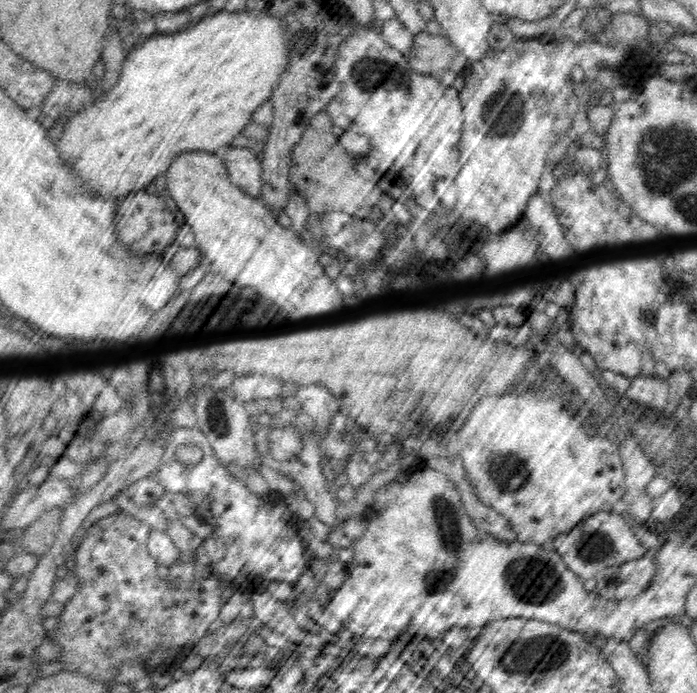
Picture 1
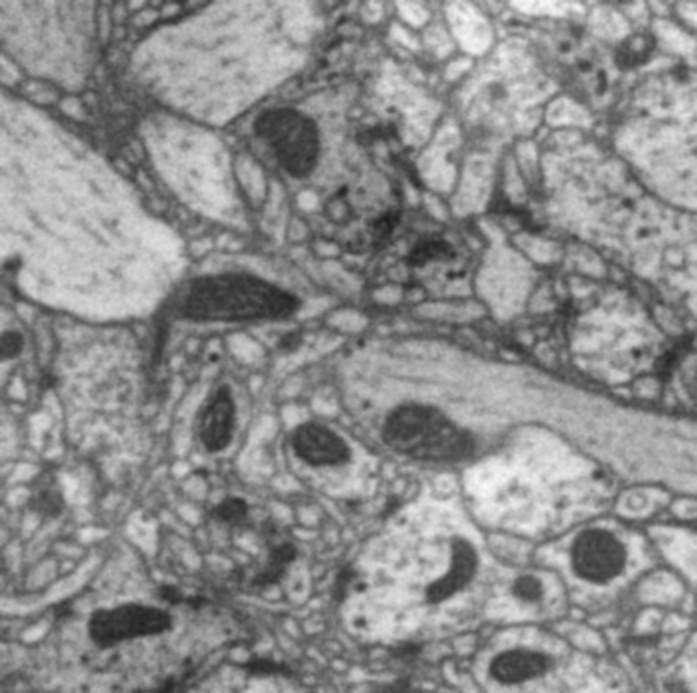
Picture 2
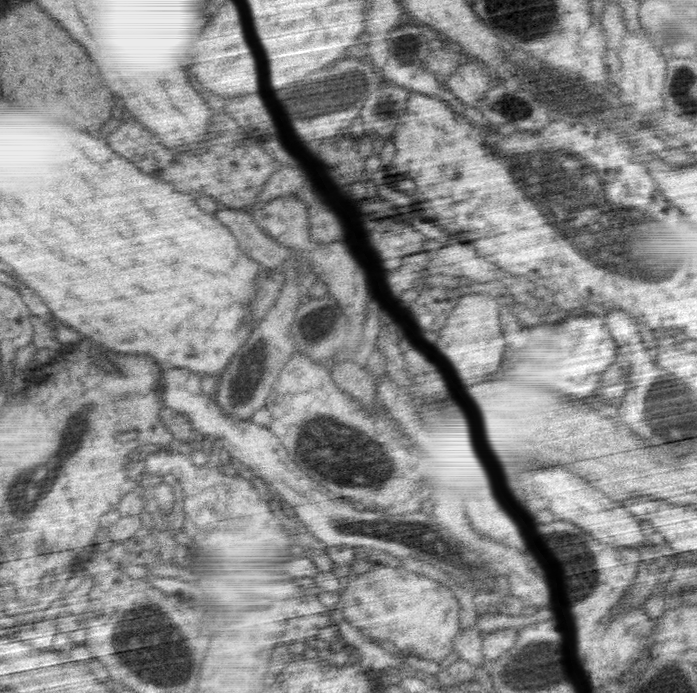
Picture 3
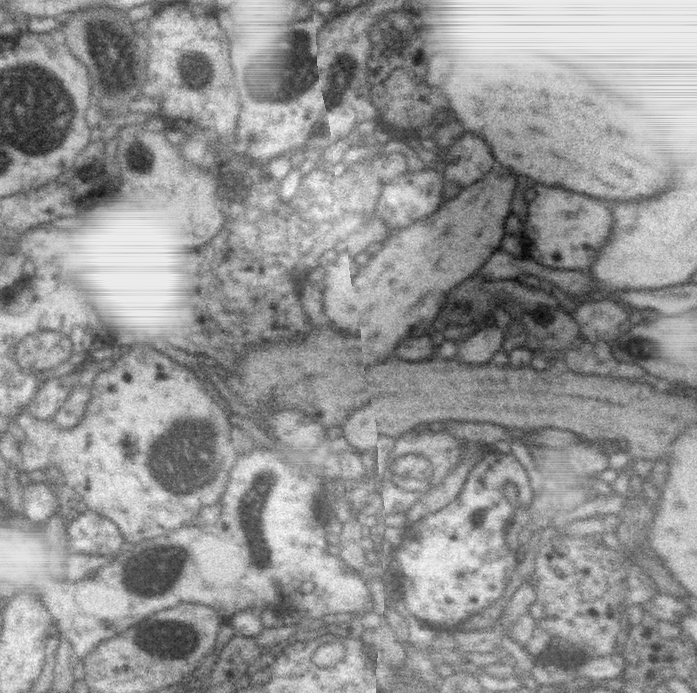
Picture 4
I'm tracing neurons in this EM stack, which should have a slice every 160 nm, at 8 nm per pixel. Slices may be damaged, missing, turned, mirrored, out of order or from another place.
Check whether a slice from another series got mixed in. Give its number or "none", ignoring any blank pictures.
none

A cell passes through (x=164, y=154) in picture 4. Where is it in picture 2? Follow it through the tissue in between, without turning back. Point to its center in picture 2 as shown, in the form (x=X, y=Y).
(x=505, y=280)

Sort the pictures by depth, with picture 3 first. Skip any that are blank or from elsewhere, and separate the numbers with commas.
3, 2, 1, 4

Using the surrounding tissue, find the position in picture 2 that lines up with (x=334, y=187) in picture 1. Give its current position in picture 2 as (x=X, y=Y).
(x=330, y=167)

